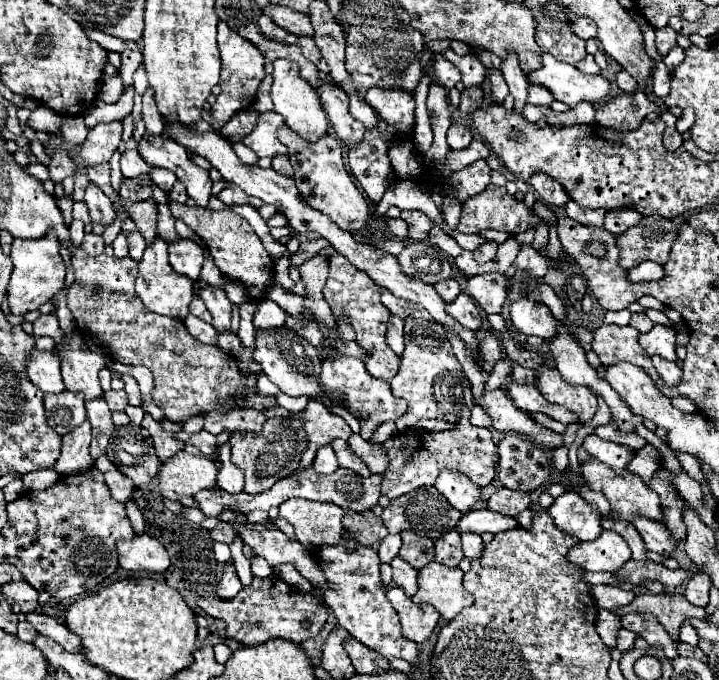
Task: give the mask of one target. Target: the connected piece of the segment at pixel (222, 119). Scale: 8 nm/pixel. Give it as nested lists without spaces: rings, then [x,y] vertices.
[[[218,22],[218,50],[220,50],[220,58],[222,58],[222,72],[220,72],[222,92],[216,96],[216,102],[210,106],[210,114],[214,118],[212,128],[216,128],[220,132],[222,126],[236,112],[246,110],[254,104],[258,86],[266,74],[264,74],[264,58],[258,52],[258,48],[252,46],[248,40],[240,38],[236,32],[228,30],[228,24],[224,24],[224,22]]]

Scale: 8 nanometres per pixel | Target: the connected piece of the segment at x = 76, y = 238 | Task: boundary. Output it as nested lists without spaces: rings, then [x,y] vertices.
[[[73,220],[69,226],[70,240],[74,247],[80,246],[85,236],[84,223],[82,221]]]

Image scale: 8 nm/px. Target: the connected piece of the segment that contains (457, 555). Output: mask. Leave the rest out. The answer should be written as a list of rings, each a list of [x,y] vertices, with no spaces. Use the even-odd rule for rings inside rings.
[[[450,530],[436,540],[434,562],[440,562],[448,568],[456,568],[462,558],[464,554],[462,554],[462,544],[460,544],[460,534],[456,530]]]

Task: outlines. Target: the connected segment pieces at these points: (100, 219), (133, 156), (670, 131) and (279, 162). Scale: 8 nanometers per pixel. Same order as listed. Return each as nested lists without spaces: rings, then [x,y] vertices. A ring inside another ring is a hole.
[[[90,184],[86,188],[86,194],[84,194],[84,202],[90,210],[90,218],[92,222],[96,224],[102,224],[102,226],[110,226],[114,220],[116,220],[116,212],[112,208],[112,200],[94,184]]]
[[[124,150],[122,152],[122,160],[120,160],[120,166],[122,166],[122,174],[126,178],[136,178],[140,174],[146,174],[152,166],[146,164],[142,160],[142,156],[138,154],[138,150]]]
[[[662,112],[660,118],[666,122],[664,146],[666,146],[668,150],[676,150],[676,148],[680,148],[684,140],[682,140],[682,134],[676,130],[676,122],[678,122],[678,118],[676,118],[674,114],[670,114],[670,112]]]
[[[274,156],[272,158],[272,168],[284,176],[292,176],[292,166],[290,166],[290,160],[288,156]]]

